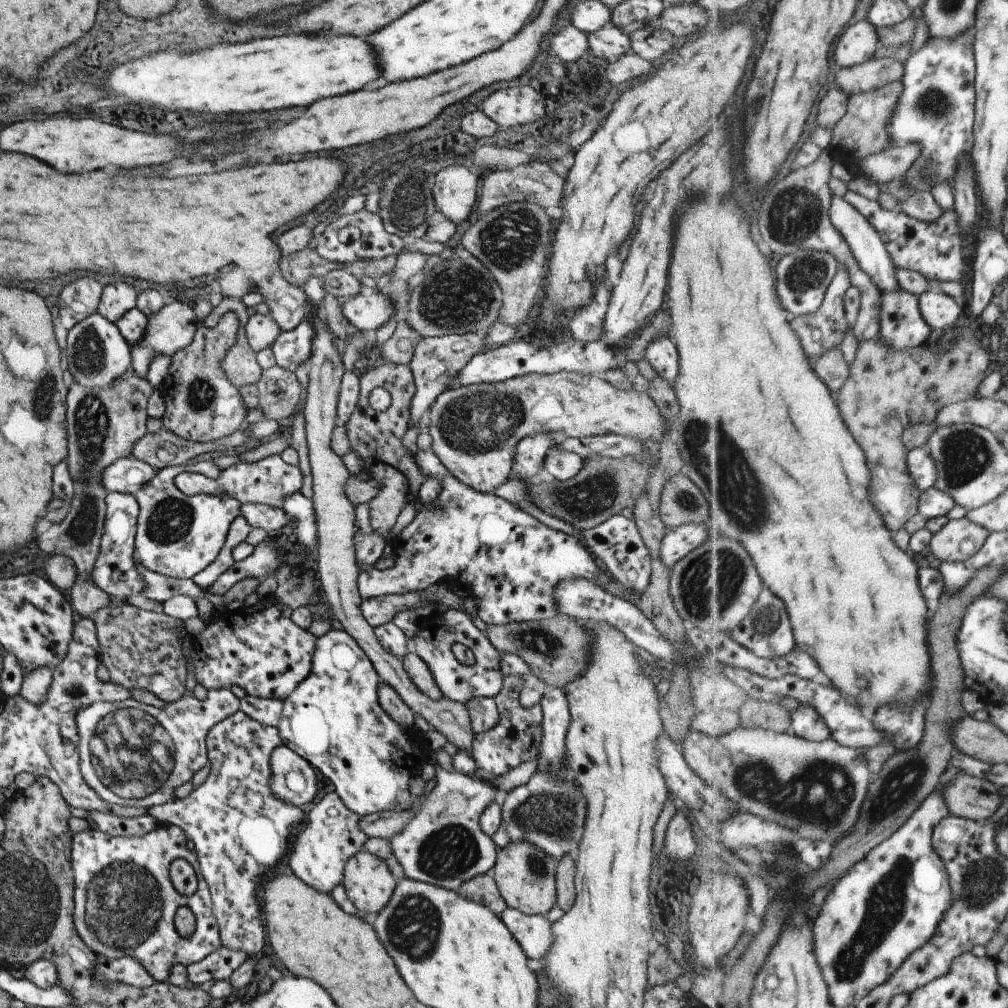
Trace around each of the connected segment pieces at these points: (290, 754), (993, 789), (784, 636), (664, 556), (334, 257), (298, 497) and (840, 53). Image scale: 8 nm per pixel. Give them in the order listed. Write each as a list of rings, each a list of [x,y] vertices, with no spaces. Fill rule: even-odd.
[[[283,744],[272,751],[270,768],[271,791],[278,800],[298,808],[314,800],[317,770],[307,760]]]
[[[961,773],[945,783],[944,796],[952,815],[987,822],[1002,806],[1001,788],[993,781]]]
[[[769,587],[765,592],[762,592],[761,600],[754,606],[754,612],[750,614],[750,620],[746,620],[746,624],[742,624],[742,628],[732,633],[733,638],[740,642],[746,648],[754,650],[758,656],[762,658],[784,658],[796,648],[797,638],[792,628],[792,618],[788,614],[786,602],[776,596],[776,592],[772,592]]]
[[[684,524],[674,527],[662,540],[660,560],[672,569],[680,558],[686,556],[712,537],[707,524]]]
[[[366,208],[355,214],[338,217],[316,238],[317,254],[328,262],[339,262],[342,266],[348,266],[358,260],[378,260],[386,256],[398,256],[405,246],[402,238],[386,232],[383,221],[377,213],[369,212]]]
[[[296,492],[286,496],[283,510],[290,520],[294,520],[294,534],[298,543],[306,548],[310,556],[315,555],[319,543],[313,500],[305,498],[301,492]]]
[[[869,20],[850,26],[838,42],[834,54],[841,68],[857,67],[873,60],[881,48],[878,29]]]

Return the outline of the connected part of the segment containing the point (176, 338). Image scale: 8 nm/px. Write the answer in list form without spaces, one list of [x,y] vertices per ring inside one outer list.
[[[170,298],[167,306],[164,306],[161,312],[157,312],[156,315],[147,318],[148,326],[145,334],[140,341],[137,341],[136,345],[131,346],[132,369],[142,380],[147,381],[149,364],[154,355],[172,357],[177,351],[180,351],[192,342],[198,326],[192,308],[192,304],[188,306]]]

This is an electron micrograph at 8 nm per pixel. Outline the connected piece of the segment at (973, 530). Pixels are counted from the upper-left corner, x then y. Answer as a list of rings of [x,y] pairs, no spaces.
[[[969,518],[952,519],[948,526],[934,534],[931,552],[937,559],[966,562],[976,556],[990,539],[991,531]]]

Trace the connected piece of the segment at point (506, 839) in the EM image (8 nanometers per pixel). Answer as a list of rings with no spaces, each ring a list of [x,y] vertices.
[[[567,760],[563,761],[563,770],[558,775],[550,775],[549,769],[544,773],[534,773],[534,776],[531,776],[531,779],[526,784],[511,790],[507,794],[501,807],[502,820],[500,826],[491,836],[498,848],[504,848],[510,843],[526,841],[527,843],[532,843],[535,847],[541,848],[541,851],[544,851],[549,857],[554,857],[558,860],[564,855],[575,857],[578,854],[587,813],[587,804],[584,795],[577,787],[576,780],[570,774]]]

